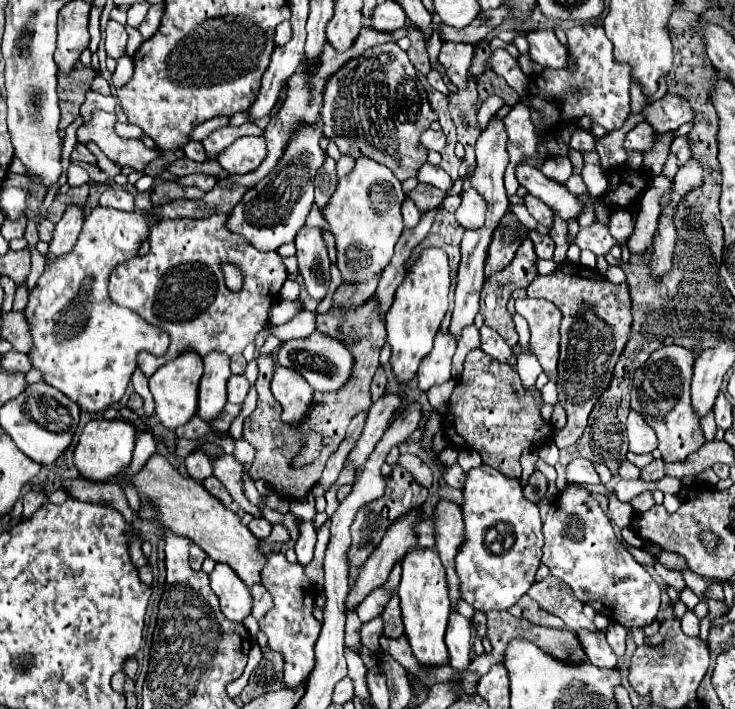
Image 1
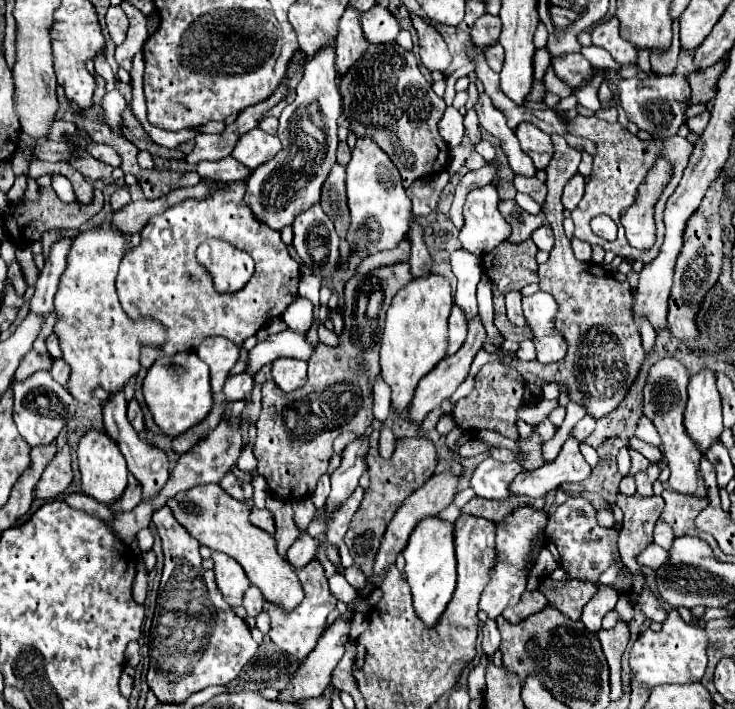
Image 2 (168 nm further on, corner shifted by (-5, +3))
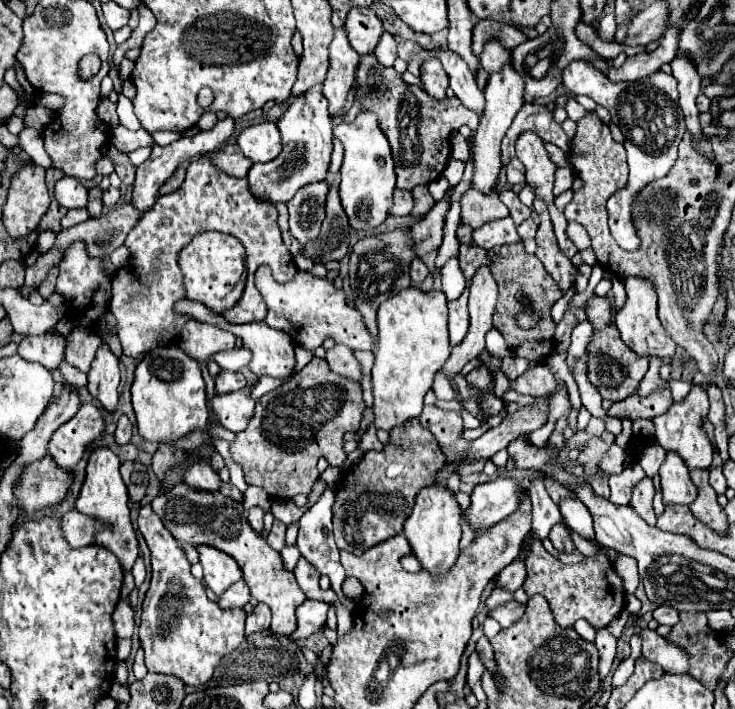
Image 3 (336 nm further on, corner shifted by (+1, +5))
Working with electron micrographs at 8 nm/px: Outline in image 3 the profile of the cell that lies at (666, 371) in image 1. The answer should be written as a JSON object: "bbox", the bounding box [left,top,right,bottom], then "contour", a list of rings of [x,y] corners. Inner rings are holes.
{"bbox":[660,453,696,507],"contour":[[[674,453],[666,455],[666,461],[660,467],[662,479],[662,501],[666,507],[670,505],[690,505],[696,497],[696,487],[690,481],[690,471],[682,465],[680,457]]]}

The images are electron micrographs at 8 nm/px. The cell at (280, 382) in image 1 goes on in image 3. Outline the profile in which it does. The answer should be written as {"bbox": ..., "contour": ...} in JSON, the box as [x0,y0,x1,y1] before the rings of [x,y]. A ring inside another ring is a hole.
{"bbox":[226,321,296,377],"contour":[[[254,321],[246,325],[226,325],[236,337],[242,339],[242,345],[252,351],[248,363],[250,371],[258,377],[288,377],[296,365],[294,361],[294,341],[284,331],[270,329],[264,321]]]}

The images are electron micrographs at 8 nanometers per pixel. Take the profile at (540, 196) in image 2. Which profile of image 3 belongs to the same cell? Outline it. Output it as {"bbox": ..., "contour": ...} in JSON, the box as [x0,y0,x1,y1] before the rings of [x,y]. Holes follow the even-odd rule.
{"bbox":[506,157,524,183],"contour":[[[514,157],[506,163],[506,177],[508,177],[508,183],[522,183],[524,181],[524,169],[522,169],[522,163]]]}

